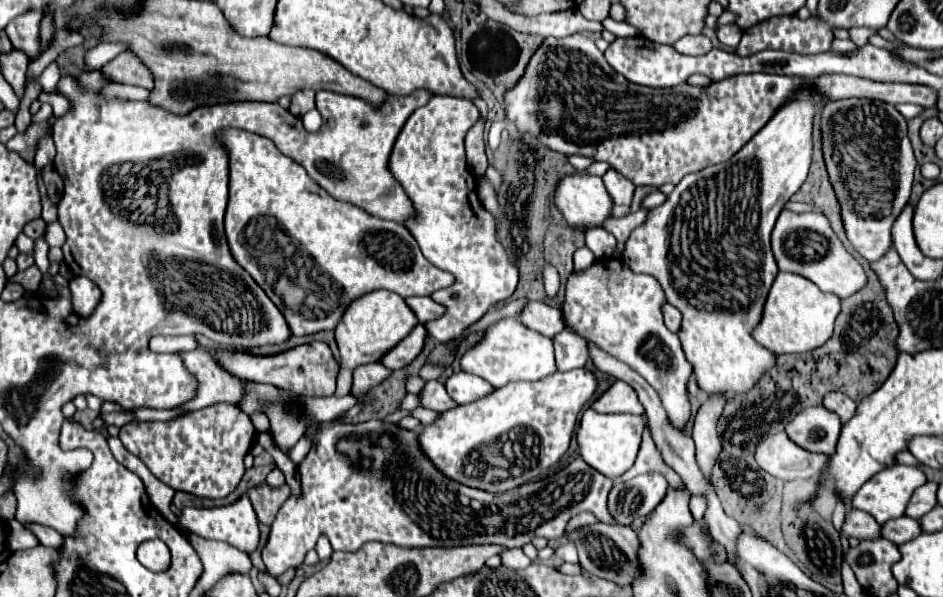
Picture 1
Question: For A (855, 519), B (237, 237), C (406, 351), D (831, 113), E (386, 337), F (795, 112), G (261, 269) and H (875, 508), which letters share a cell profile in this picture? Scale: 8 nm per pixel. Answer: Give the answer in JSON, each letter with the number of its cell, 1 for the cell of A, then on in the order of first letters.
{"A":1,"B":2,"C":3,"D":4,"E":5,"F":6,"G":2,"H":7}

